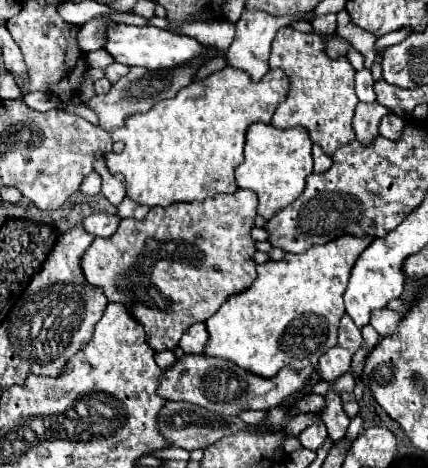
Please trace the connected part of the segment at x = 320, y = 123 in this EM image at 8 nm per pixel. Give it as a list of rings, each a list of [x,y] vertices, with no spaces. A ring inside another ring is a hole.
[[[281,28],[273,40],[269,66],[283,70],[289,80],[287,100],[279,104],[273,114],[271,124],[275,128],[307,128],[311,140],[317,142],[327,156],[353,142],[353,114],[359,98],[355,94],[355,70],[347,58],[331,60],[325,54],[325,44],[319,34],[303,34],[293,28]]]

